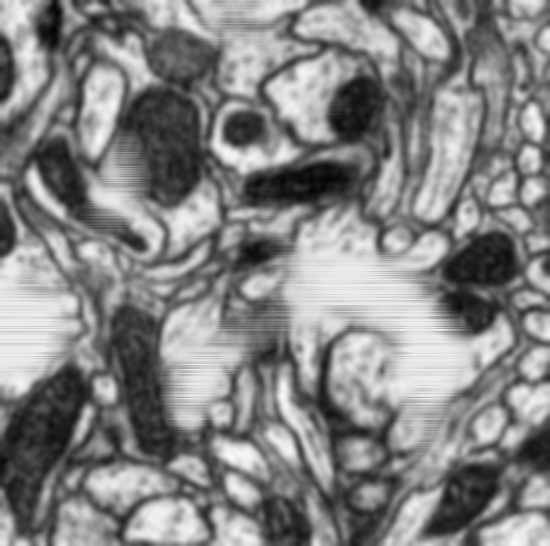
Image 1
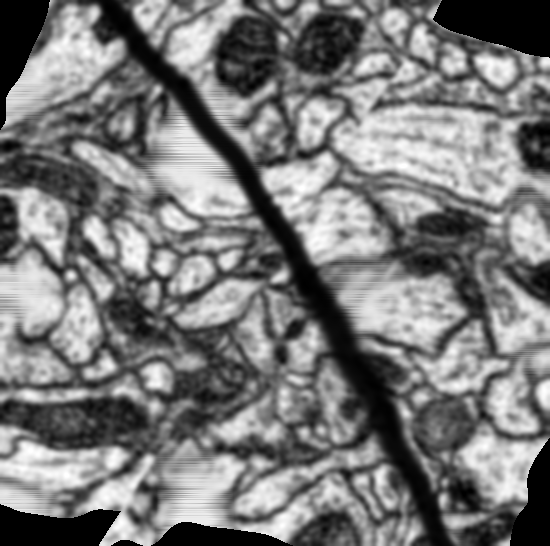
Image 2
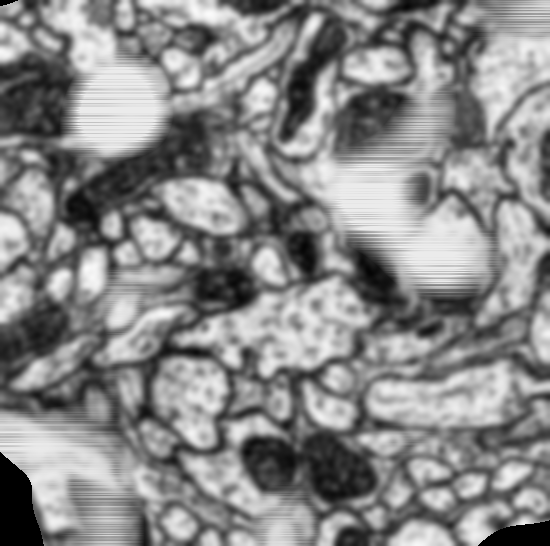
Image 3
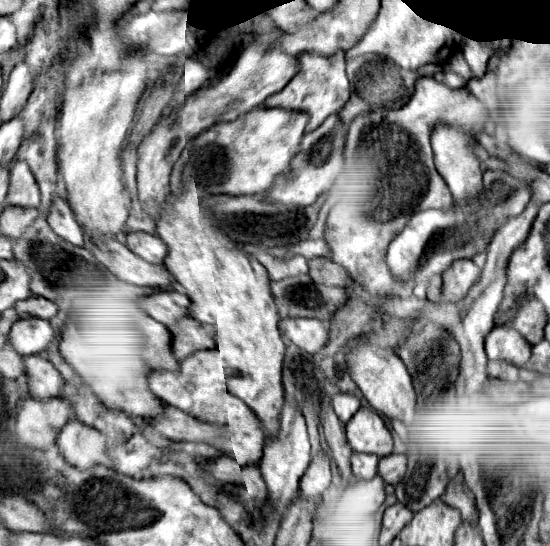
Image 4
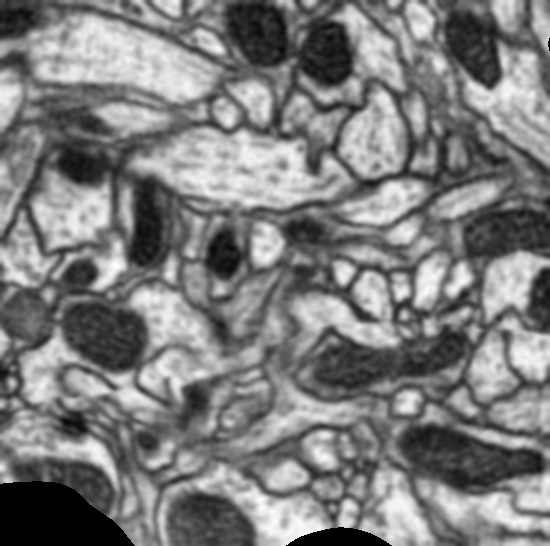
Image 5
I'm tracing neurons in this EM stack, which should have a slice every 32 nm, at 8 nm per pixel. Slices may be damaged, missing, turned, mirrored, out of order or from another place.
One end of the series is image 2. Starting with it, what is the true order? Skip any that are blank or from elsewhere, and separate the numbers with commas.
2, 5, 4, 3, 1

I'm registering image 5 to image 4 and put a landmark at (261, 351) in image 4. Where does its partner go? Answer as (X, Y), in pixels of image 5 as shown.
(287, 187)

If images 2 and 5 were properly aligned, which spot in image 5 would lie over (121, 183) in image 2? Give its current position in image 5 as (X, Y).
(447, 217)

